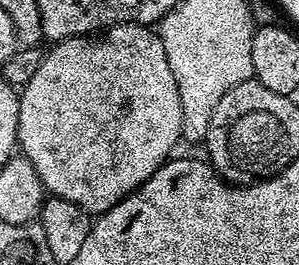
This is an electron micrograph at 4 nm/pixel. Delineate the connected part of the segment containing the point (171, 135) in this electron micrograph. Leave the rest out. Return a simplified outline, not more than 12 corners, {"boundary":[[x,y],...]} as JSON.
{"boundary":[[137,23],[53,42],[16,134],[93,217],[181,142],[178,81]]}

